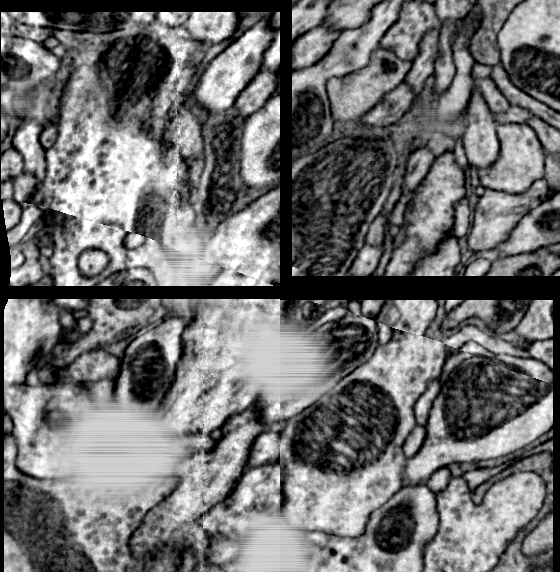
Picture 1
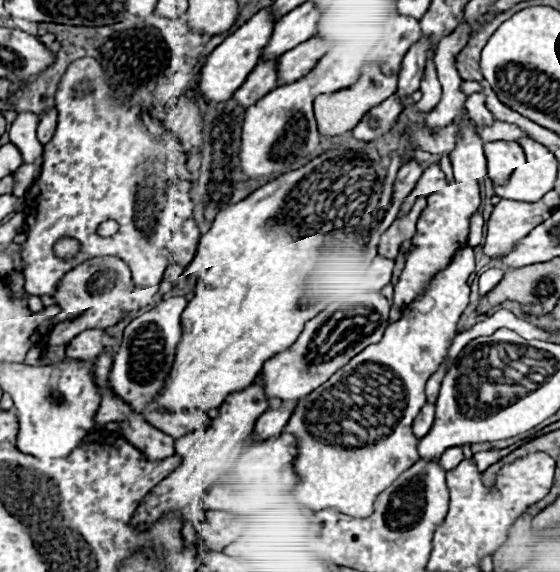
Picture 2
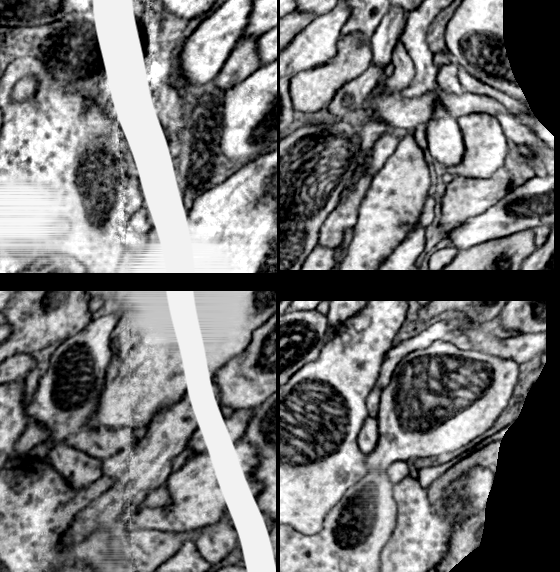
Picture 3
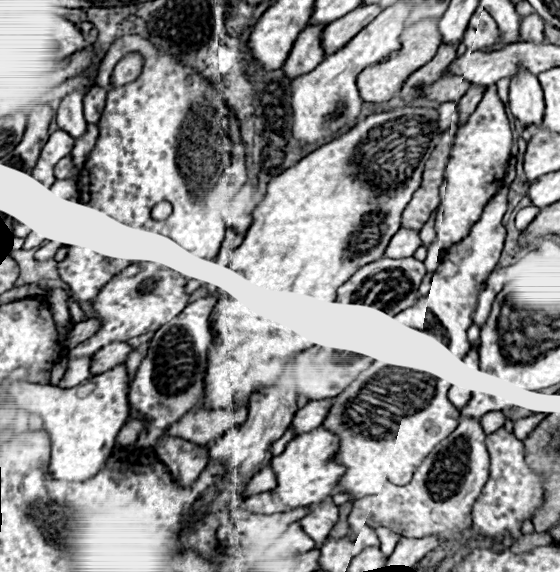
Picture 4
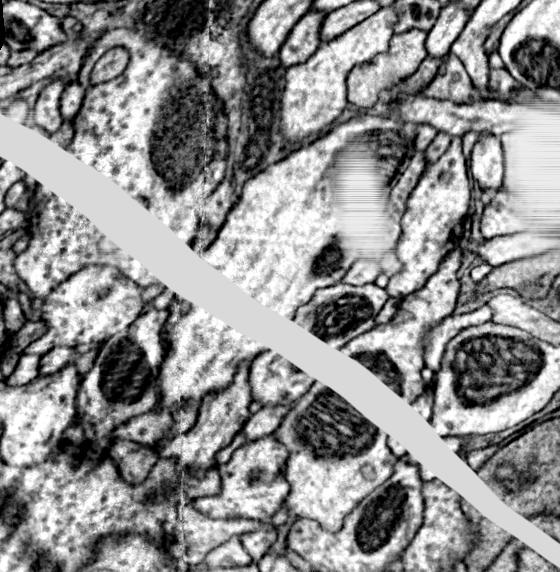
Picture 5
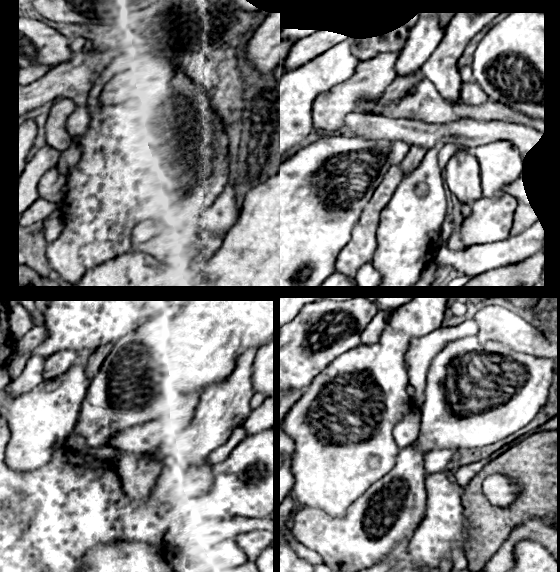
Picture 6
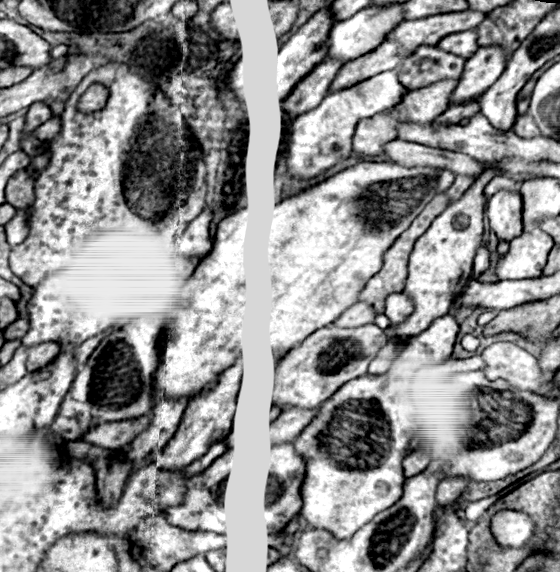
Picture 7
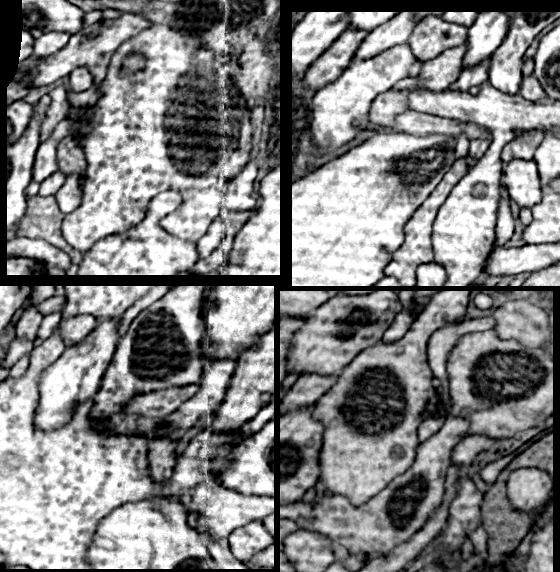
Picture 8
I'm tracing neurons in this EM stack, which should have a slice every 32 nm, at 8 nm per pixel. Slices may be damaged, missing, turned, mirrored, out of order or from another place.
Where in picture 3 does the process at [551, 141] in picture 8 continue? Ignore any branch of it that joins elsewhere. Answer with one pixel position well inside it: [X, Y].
[486, 143]

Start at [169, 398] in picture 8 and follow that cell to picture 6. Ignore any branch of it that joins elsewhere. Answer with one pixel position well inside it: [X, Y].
[145, 439]

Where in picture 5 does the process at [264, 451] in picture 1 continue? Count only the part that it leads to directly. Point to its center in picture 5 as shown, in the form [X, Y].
[268, 420]

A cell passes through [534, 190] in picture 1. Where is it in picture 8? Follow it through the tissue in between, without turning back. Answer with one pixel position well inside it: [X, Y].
[553, 218]

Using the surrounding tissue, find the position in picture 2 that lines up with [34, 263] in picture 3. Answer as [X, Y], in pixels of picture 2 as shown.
[79, 263]

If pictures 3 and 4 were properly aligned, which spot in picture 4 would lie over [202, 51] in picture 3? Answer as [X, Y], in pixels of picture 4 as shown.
[266, 41]

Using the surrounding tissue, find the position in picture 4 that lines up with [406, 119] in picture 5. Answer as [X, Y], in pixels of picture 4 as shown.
[427, 100]

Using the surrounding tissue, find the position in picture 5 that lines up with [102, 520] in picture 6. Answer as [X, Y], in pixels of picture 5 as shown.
[100, 510]

